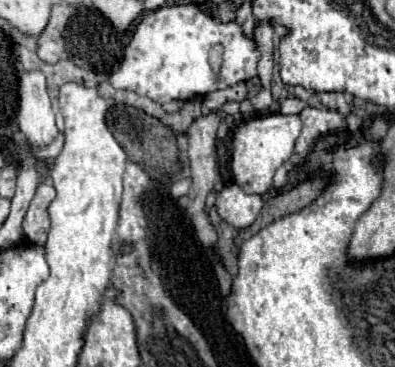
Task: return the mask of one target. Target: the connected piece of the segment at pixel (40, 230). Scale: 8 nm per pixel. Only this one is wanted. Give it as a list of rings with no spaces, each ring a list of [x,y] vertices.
[[[39,184],[35,198],[29,204],[29,210],[25,214],[25,222],[23,222],[23,232],[27,234],[27,238],[37,244],[39,248],[45,246],[47,242],[47,232],[49,232],[49,204],[55,198],[55,188],[51,184]]]

